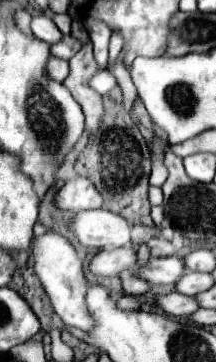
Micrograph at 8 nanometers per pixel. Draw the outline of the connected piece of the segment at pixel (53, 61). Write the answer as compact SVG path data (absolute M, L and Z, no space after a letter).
M49 56L47 60L47 74L57 80L57 82L63 82L69 74L69 62L67 60L61 60L61 58L55 58L55 56Z

